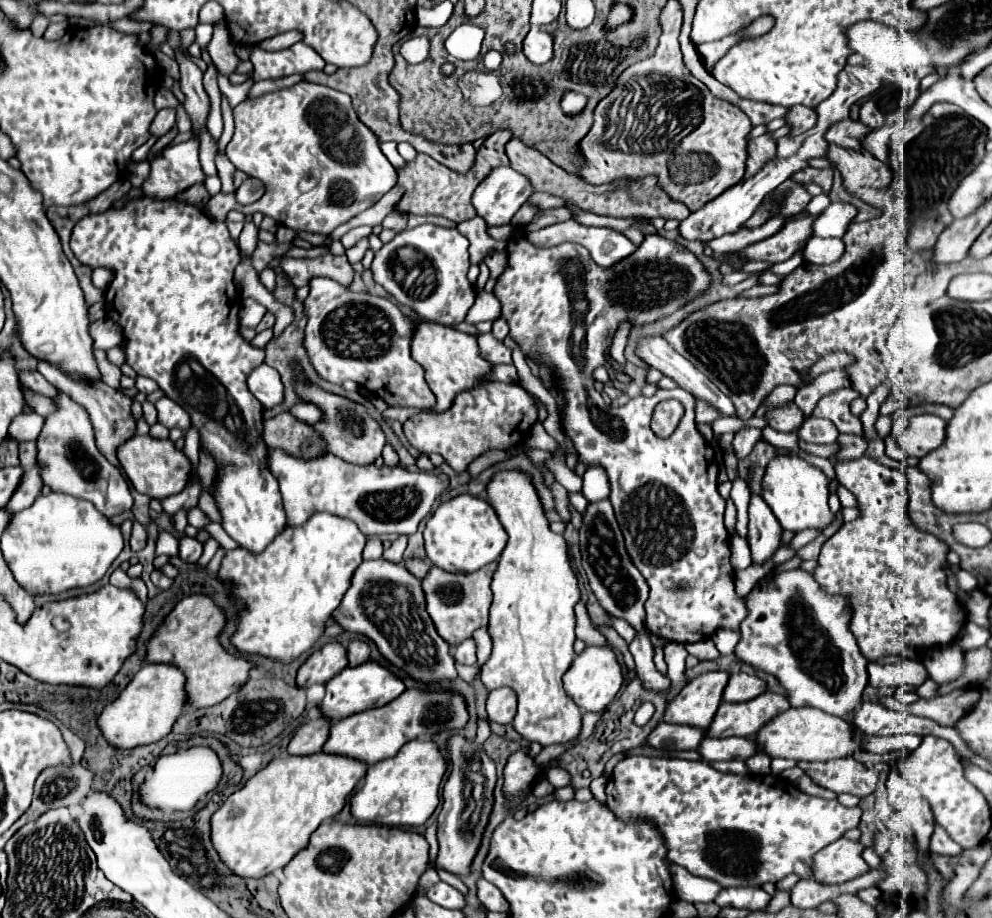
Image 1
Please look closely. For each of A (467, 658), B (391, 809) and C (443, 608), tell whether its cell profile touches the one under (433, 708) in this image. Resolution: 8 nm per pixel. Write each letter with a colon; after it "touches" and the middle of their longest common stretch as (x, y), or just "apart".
A: apart
B: touches (398, 750)
C: apart

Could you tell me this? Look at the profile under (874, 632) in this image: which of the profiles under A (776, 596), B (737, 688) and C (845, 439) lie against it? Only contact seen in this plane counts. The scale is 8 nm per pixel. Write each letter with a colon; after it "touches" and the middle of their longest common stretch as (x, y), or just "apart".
A: touches (851, 615)
B: apart
C: touches (848, 458)

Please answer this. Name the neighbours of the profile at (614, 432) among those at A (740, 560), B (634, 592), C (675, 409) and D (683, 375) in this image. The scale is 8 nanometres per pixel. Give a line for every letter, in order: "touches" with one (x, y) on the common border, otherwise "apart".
A: touches (730, 554)
B: touches (632, 560)
C: touches (677, 423)
D: touches (687, 391)

